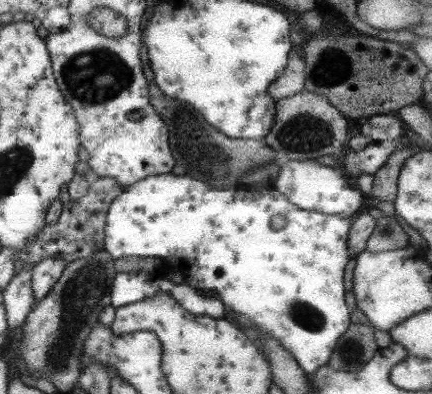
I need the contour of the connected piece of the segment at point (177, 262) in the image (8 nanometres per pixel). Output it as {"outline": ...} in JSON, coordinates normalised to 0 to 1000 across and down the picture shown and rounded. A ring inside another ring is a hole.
{"outline":[[[387,439],[373,444],[340,447],[340,452],[333,452],[331,457],[324,457],[324,462],[308,467],[308,472],[294,472],[294,477],[287,477],[282,492],[275,495],[273,503],[259,513],[259,523],[252,525],[248,548],[248,604],[241,607],[241,632],[248,635],[248,640],[257,642],[266,660],[294,650],[319,655],[359,652],[377,660],[391,660],[391,670],[396,670],[396,675],[410,675],[419,713],[428,716],[442,731],[468,734],[486,744],[498,744],[505,754],[509,754],[514,764],[519,764],[521,782],[528,792],[539,792],[546,797],[546,802],[553,802],[556,815],[563,817],[567,827],[569,820],[579,822],[579,835],[583,832],[583,845],[593,843],[593,850],[597,848],[597,853],[602,855],[609,855],[609,850],[613,850],[613,855],[632,855],[632,860],[650,865],[650,876],[667,886],[667,891],[676,896],[678,904],[683,904],[685,911],[692,916],[697,934],[704,937],[708,947],[720,952],[729,947],[738,931],[748,931],[752,924],[759,924],[762,911],[769,909],[771,891],[778,888],[778,878],[789,858],[789,850],[813,825],[813,812],[808,812],[808,782],[803,782],[803,772],[799,772],[799,726],[794,726],[794,698],[799,695],[799,675],[803,675],[810,662],[806,599],[813,594],[817,558],[822,548],[780,548],[771,543],[757,546],[752,541],[715,538],[706,530],[688,528],[678,523],[674,513],[669,513],[667,497],[660,497],[660,490],[646,487],[637,477],[609,482],[609,487],[595,487],[595,492],[590,492],[590,487],[581,487],[581,482],[576,482],[576,492],[563,492],[563,487],[553,487],[553,482],[558,480],[498,480],[484,470],[477,470],[472,462],[456,459],[449,449],[438,444],[405,444],[400,439]],[[641,548],[646,548],[650,574],[637,574],[637,584],[632,584],[632,579],[627,579],[627,553],[632,553],[632,558],[641,558]]]}

